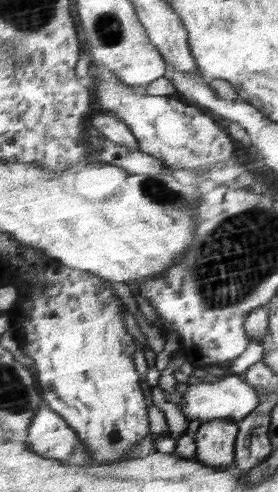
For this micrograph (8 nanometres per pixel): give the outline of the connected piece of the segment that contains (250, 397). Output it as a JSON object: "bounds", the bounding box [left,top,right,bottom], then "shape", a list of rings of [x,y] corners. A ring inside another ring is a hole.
{"bounds":[179,374,262,423],"shape":[[[230,374],[219,382],[207,379],[203,383],[189,386],[183,397],[184,400],[179,404],[179,408],[190,419],[189,421],[198,419],[200,423],[216,418],[230,418],[240,423],[262,403],[262,395],[248,382],[245,374]]]}

